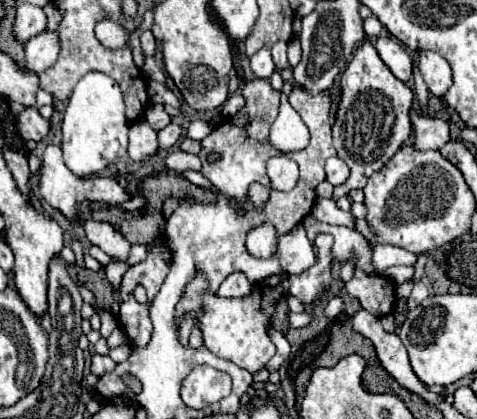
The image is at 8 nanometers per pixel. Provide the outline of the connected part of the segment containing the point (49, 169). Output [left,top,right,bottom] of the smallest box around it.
[40,144,128,224]

